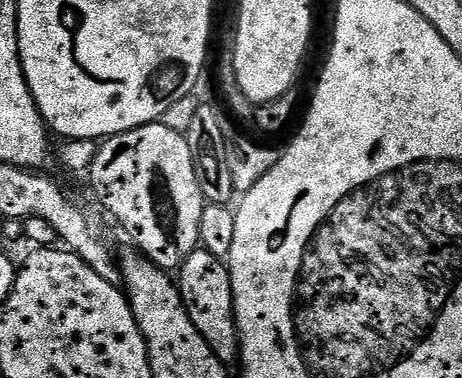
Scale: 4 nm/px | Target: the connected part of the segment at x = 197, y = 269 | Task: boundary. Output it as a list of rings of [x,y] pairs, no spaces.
[[[203,249],[190,253],[190,257],[186,257],[184,264],[178,268],[178,286],[184,308],[190,313],[190,321],[194,321],[198,333],[202,333],[202,337],[210,345],[210,349],[219,359],[235,360],[238,355],[238,332],[232,306],[232,282],[225,260],[214,257]]]

